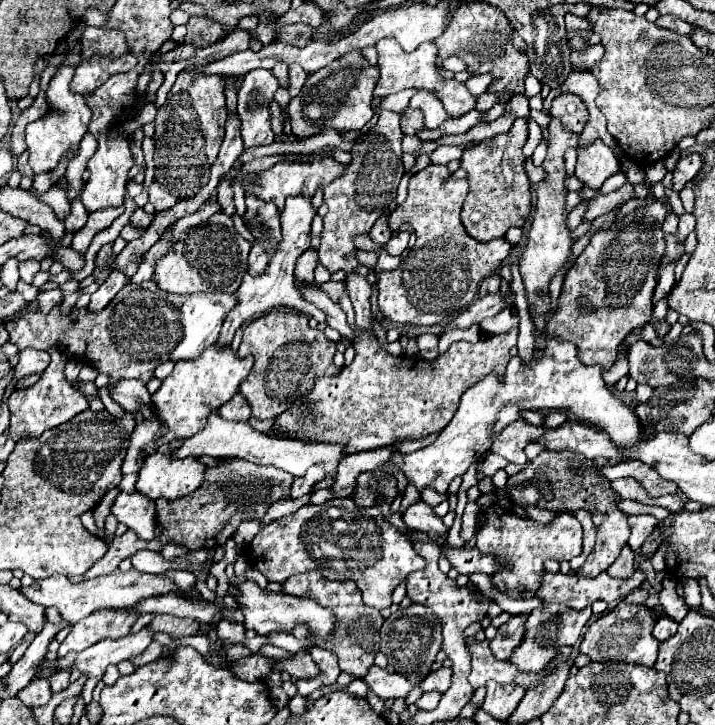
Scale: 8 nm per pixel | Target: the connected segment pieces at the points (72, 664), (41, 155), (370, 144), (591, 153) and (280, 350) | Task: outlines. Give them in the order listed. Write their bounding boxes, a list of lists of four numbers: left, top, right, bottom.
[[37,628,153,678],[27,64,91,174],[319,110,405,330],[575,140,619,190],[239,310,339,420]]

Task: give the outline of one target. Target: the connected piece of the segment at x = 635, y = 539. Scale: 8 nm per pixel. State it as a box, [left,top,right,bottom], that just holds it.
[629,516,657,550]

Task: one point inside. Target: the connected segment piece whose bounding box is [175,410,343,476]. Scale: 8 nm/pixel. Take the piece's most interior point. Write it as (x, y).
(219, 438)

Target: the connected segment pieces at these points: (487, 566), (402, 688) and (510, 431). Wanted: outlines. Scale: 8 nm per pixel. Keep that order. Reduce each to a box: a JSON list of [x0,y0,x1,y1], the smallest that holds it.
[[447,548,499,574],[363,666,413,700],[491,420,549,464]]

